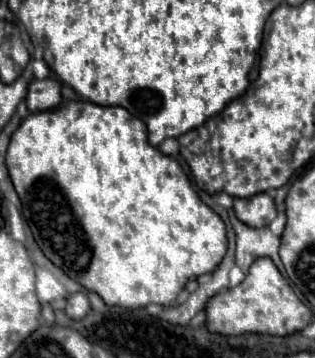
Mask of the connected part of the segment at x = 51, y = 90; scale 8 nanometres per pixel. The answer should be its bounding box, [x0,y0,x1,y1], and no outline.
[27,79,61,111]

